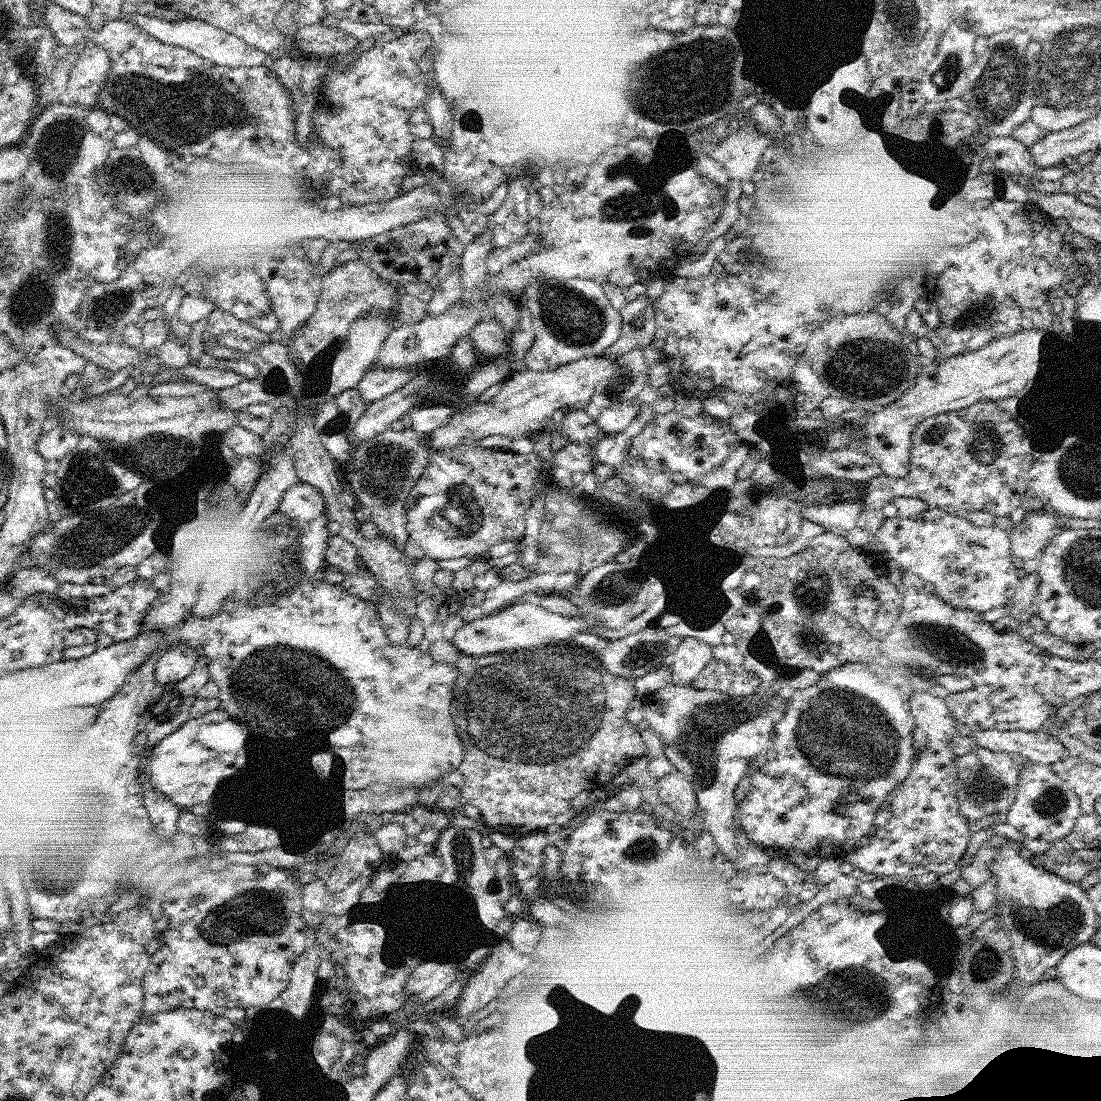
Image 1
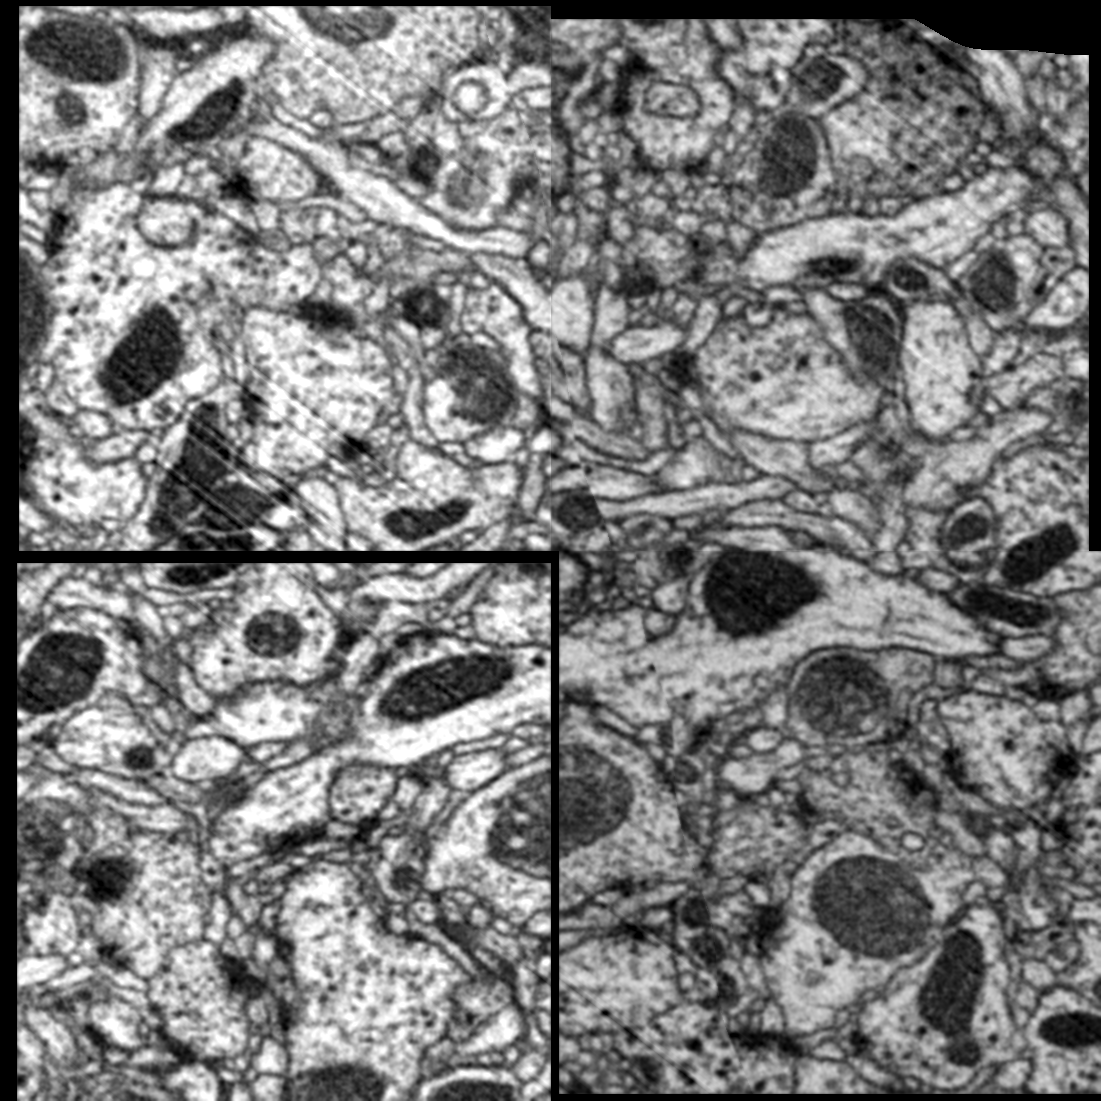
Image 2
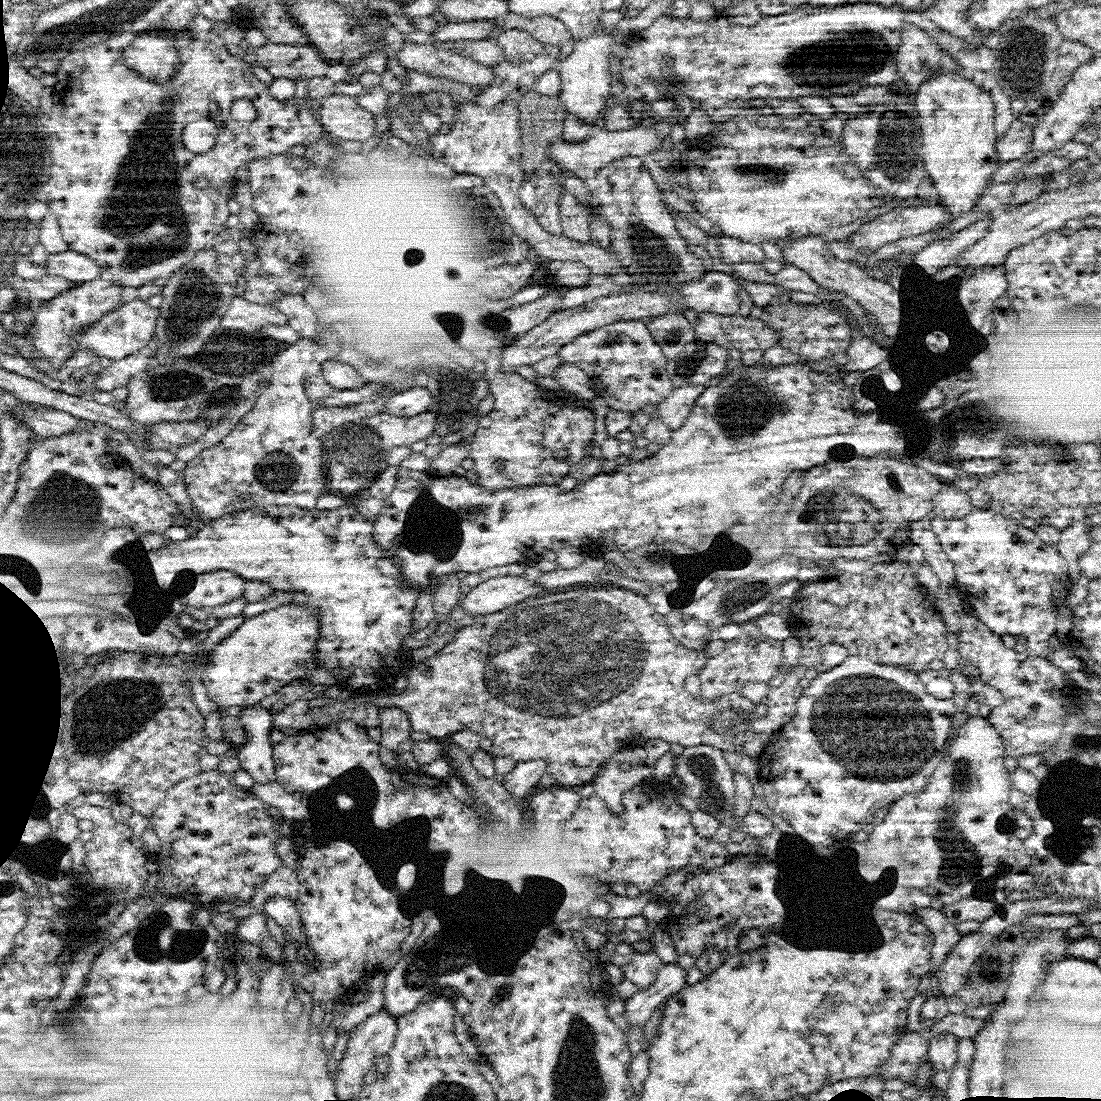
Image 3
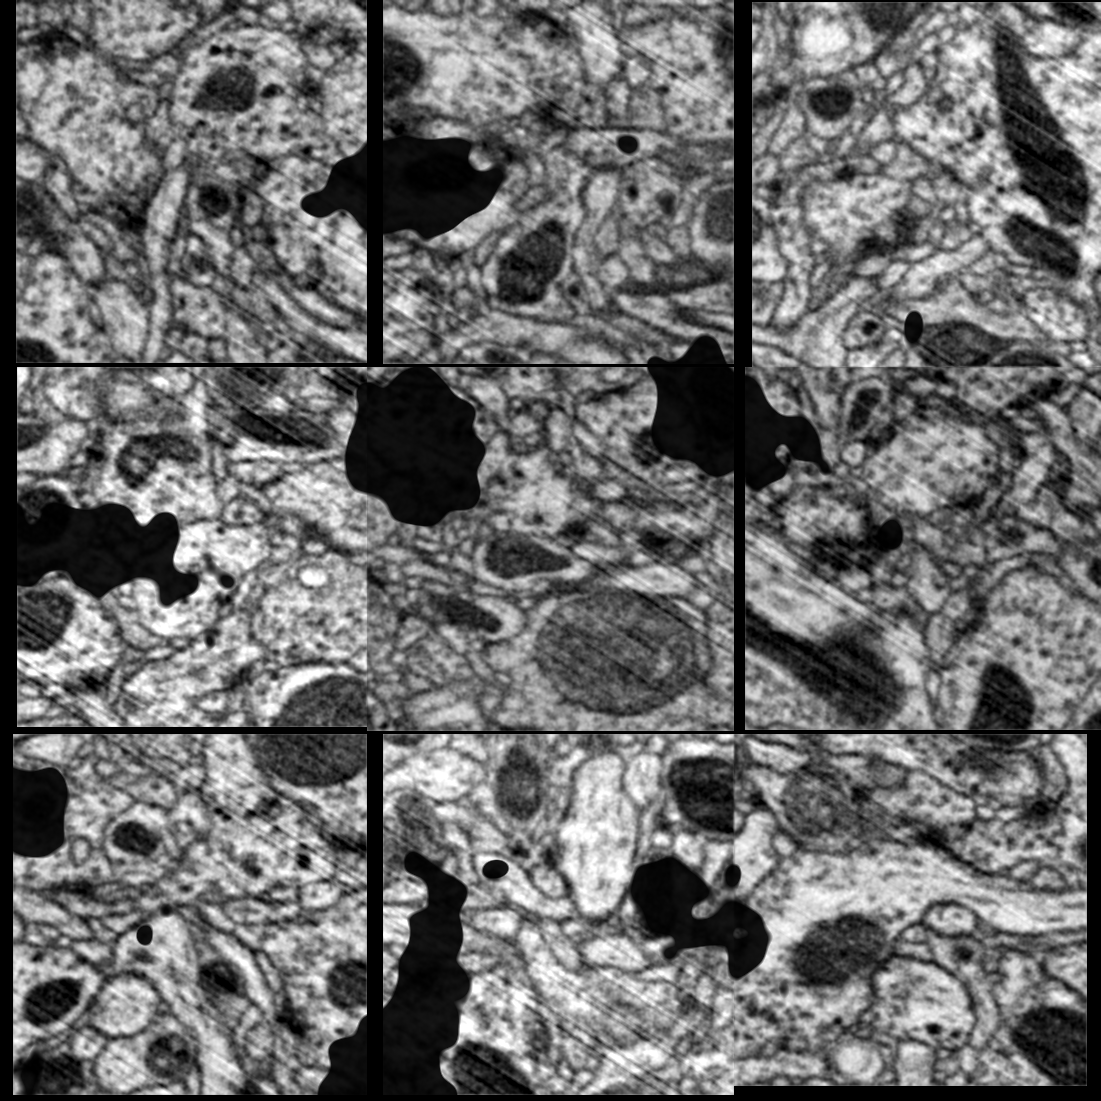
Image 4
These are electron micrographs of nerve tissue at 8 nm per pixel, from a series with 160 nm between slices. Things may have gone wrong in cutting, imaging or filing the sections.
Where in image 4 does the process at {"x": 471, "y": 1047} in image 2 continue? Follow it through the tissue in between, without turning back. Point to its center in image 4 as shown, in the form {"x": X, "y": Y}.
{"x": 20, "y": 158}

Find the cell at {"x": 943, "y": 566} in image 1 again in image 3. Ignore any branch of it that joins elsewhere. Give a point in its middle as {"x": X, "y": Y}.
{"x": 1015, "y": 585}

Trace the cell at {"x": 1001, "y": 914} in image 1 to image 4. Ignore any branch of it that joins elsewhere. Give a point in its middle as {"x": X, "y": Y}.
{"x": 162, "y": 949}

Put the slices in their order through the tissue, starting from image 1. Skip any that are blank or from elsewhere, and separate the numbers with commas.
1, 4, 3, 2

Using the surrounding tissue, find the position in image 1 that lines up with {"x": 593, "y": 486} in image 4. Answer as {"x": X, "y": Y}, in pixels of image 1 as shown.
{"x": 524, "y": 537}

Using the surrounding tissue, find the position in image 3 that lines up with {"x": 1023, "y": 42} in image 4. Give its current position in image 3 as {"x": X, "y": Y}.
{"x": 163, "y": 52}

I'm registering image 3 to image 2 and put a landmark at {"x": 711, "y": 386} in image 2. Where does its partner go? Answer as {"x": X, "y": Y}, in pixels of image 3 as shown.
{"x": 731, "y": 180}

